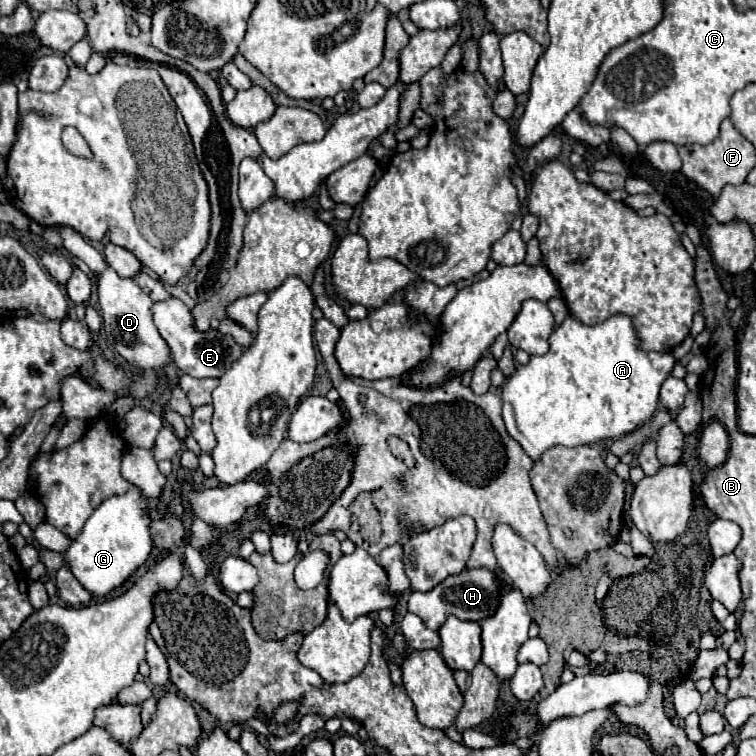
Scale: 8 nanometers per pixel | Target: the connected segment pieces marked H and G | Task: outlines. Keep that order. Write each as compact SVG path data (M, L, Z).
M485 568L479 570L463 570L461 574L445 578L441 584L427 592L411 592L409 594L409 612L417 614L427 628L437 630L449 614L461 618L461 620L483 620L485 616L491 616L497 610L497 584L495 584L495 572L489 572Z
M133 488L121 496L111 496L87 518L83 532L71 540L63 556L73 576L93 596L107 596L127 582L141 564L147 562L153 548L147 506L149 504L145 502L139 488Z

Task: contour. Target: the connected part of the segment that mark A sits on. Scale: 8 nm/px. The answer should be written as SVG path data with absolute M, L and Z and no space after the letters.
M567 314L563 324L553 330L549 344L551 348L547 354L531 356L529 364L517 366L503 388L503 420L507 432L521 444L531 460L539 460L547 448L557 444L571 448L633 432L655 414L661 384L675 366L675 356L671 352L647 352L641 348L643 342L637 336L633 318L627 314L613 314L595 326L585 326Z

